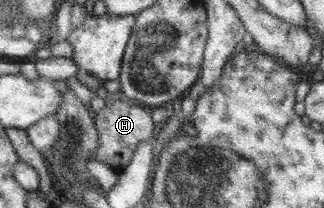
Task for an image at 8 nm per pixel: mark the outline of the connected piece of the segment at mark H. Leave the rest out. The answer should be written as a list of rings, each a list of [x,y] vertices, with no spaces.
[[[115,99],[105,103],[105,107],[98,113],[91,113],[93,125],[95,125],[97,131],[97,139],[99,139],[95,154],[91,159],[102,161],[121,171],[131,161],[133,151],[137,149],[139,143],[143,143],[143,141],[151,143],[155,139],[158,126],[151,120],[151,109],[150,107],[125,103]]]

